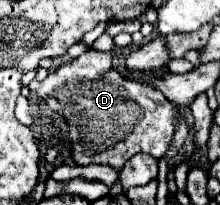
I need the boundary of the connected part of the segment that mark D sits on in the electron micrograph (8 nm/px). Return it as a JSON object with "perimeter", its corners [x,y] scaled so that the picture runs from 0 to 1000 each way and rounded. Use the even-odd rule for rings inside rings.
{"perimeter":[[[395,244],[314,312],[223,351],[205,390],[150,390],[127,424],[305,595],[323,771],[341,800],[495,800],[550,829],[568,790],[632,741],[668,741],[723,780],[768,732],[768,693],[786,693],[805,624],[795,517],[723,439],[695,439],[695,420],[514,341],[505,293],[514,254]],[[395,341],[414,341],[405,371],[386,361]]]}

